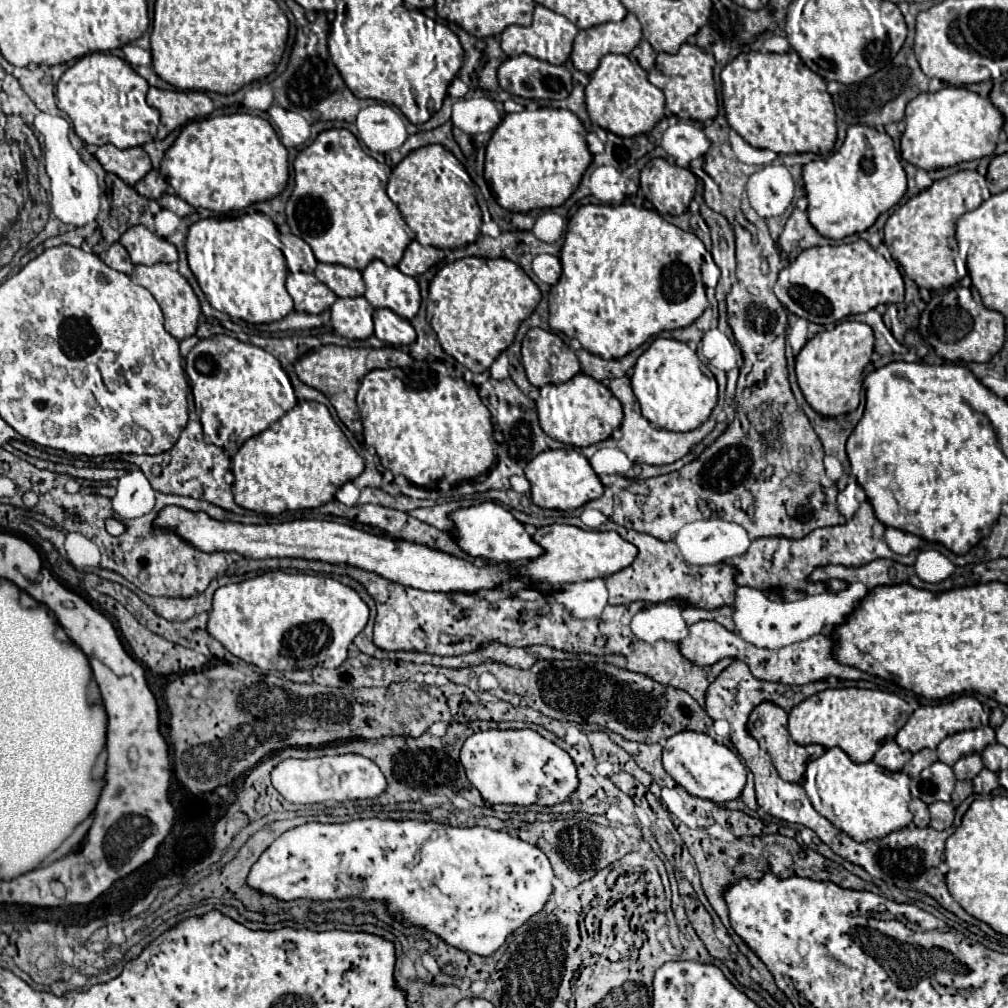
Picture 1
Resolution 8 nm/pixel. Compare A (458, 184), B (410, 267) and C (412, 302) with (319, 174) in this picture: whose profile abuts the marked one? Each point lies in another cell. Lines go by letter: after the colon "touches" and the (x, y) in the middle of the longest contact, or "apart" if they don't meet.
A: touches (402, 217)
B: touches (403, 253)
C: touches (380, 261)

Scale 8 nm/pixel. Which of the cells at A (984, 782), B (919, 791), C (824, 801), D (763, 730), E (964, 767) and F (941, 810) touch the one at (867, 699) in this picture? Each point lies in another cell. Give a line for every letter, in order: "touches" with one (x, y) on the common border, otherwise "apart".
A: apart
B: apart
C: touches (848, 755)
D: touches (796, 741)
E: apart
F: apart

